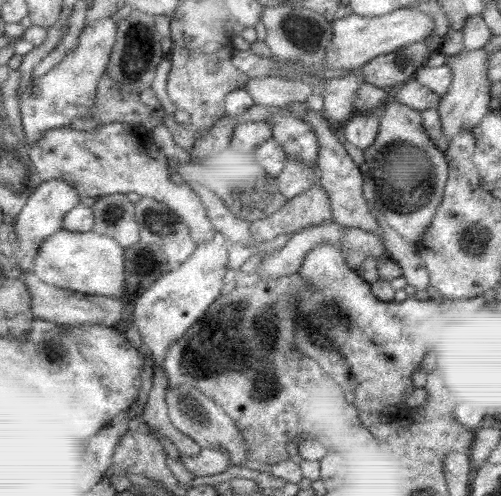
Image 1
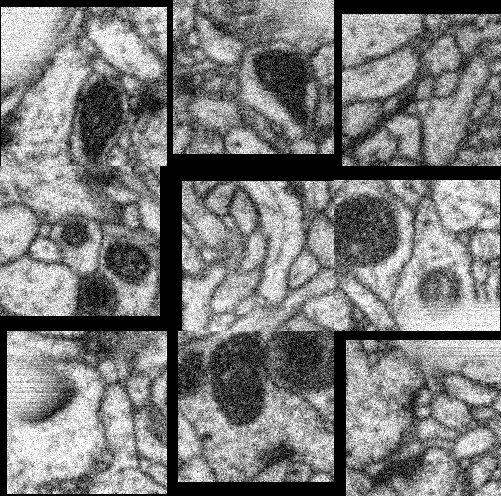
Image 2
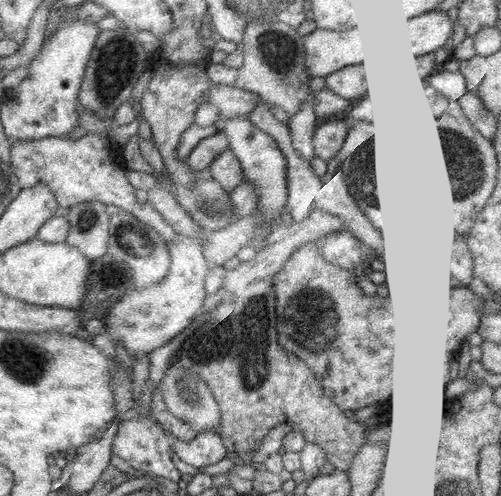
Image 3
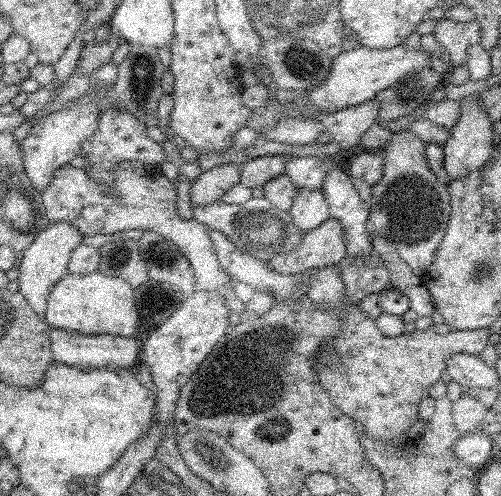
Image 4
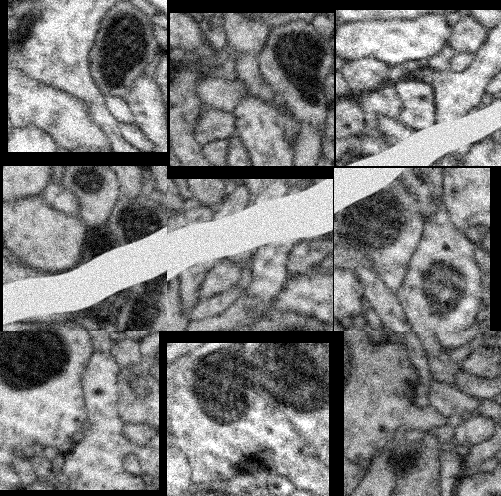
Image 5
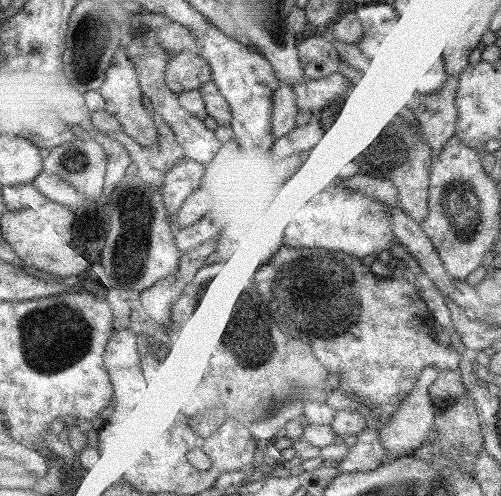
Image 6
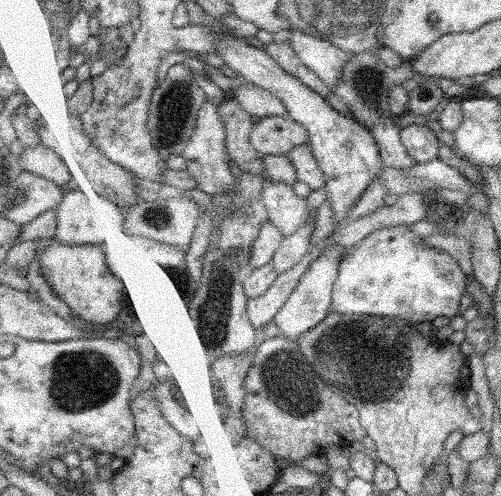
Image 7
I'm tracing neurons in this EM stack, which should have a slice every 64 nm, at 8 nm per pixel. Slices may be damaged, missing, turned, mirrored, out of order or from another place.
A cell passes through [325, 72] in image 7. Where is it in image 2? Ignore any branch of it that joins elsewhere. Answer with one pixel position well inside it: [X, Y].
[226, 49]

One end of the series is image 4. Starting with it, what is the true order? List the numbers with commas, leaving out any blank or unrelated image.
4, 1, 3, 2, 5, 6, 7

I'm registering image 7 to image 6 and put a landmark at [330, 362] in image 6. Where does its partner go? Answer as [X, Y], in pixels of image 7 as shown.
[373, 423]

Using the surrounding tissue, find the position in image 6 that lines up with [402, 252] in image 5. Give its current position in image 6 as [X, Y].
[415, 177]

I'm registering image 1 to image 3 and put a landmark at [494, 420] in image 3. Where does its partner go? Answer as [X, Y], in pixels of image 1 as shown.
[464, 432]

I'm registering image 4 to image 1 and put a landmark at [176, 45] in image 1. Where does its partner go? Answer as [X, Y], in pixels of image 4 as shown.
[182, 82]

